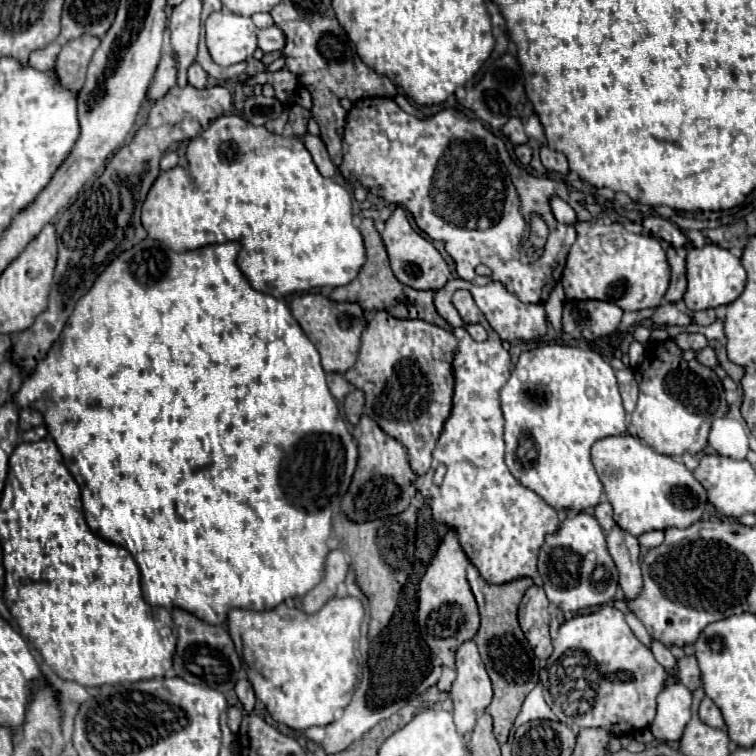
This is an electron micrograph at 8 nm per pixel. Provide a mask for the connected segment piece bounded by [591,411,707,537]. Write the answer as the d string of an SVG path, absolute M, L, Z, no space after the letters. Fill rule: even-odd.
M625 411L623 435L599 439L591 447L591 459L603 483L605 495L613 507L615 523L635 537L653 529L665 531L669 527L683 529L693 525L703 517L703 511L707 507L703 485L693 477L681 459L661 455L645 445L645 441L637 437L631 415L633 411Z

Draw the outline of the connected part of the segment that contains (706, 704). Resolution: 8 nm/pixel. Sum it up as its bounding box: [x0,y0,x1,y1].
[699,697,725,729]

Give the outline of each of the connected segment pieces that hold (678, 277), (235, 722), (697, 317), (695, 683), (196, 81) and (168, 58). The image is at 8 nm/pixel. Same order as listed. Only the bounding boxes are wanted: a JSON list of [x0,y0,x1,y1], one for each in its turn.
[[665,247,687,303],[227,707,243,733],[693,309,715,325],[676,655,701,693],[187,61,207,89],[149,51,177,101]]

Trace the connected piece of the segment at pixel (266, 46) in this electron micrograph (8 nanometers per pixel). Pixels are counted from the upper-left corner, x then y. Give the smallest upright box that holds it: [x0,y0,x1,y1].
[257,27,285,53]

